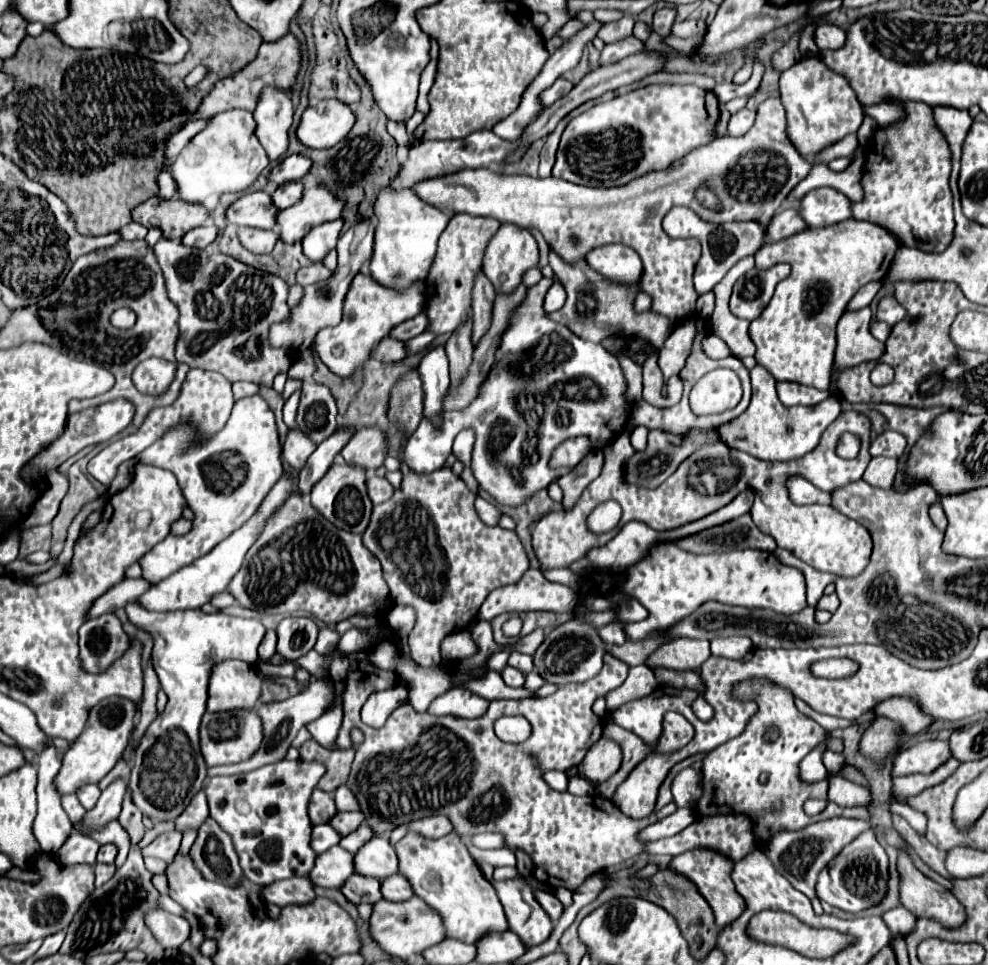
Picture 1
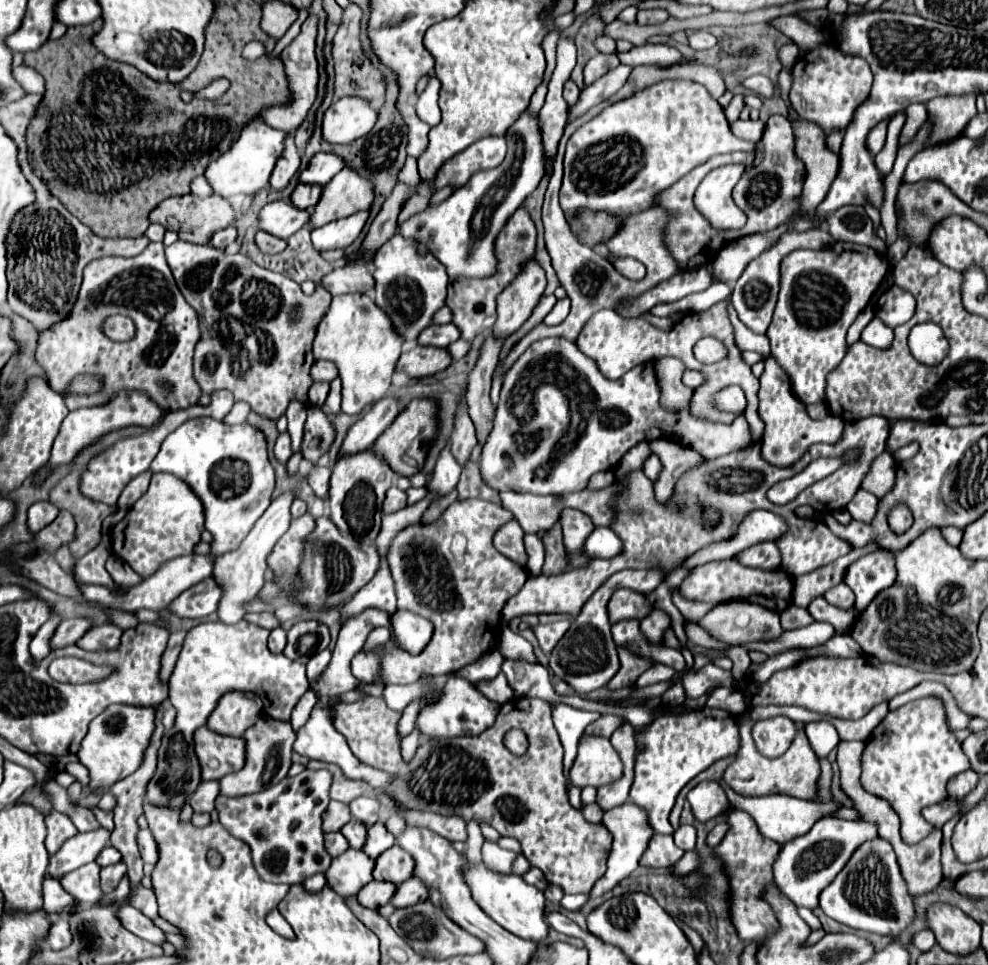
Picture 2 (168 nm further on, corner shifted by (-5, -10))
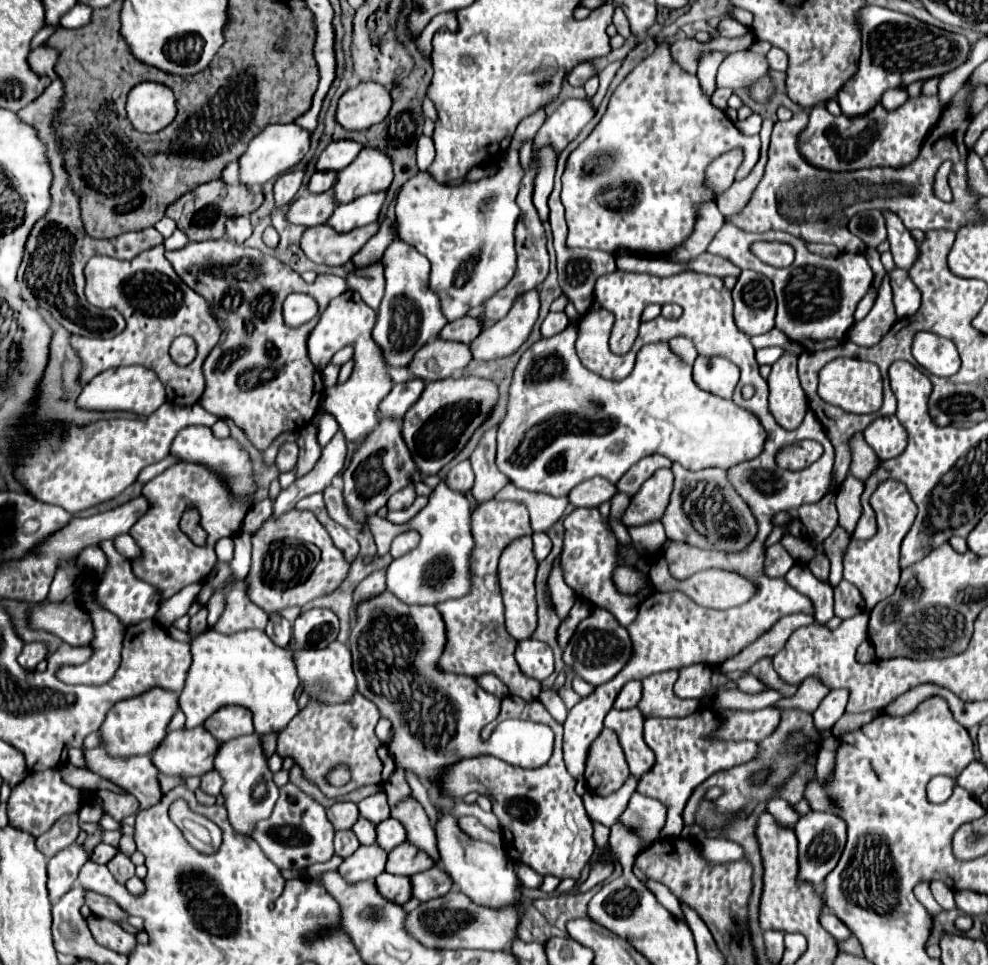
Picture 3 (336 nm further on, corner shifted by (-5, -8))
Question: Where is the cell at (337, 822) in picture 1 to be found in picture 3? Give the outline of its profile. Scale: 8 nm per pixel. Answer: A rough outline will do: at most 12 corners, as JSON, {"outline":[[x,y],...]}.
{"outline":[[360,817],[354,835],[360,845],[372,845],[376,841],[376,825]]}

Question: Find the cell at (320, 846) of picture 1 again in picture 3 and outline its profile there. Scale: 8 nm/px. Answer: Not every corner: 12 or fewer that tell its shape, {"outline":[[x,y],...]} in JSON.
{"outline":[[336,831],[338,857],[352,855],[360,843],[352,831]]}

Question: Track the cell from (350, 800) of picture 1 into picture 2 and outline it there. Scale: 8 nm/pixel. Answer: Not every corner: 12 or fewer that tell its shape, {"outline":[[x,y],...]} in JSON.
{"outline":[[358,797],[352,817],[372,827],[378,821],[378,799]]}

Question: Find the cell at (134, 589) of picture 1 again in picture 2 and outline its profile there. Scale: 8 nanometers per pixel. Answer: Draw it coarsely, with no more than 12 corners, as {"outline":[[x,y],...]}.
{"outline":[[80,617],[62,621],[50,649],[74,645],[90,627]]}

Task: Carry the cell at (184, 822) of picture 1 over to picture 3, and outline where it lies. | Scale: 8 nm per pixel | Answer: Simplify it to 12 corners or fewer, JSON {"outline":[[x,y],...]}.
{"outline":[[218,771],[202,777],[200,789],[208,795],[220,795],[222,777]]}

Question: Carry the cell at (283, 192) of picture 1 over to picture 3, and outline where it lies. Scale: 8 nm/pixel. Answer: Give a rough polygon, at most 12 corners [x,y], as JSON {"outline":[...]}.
{"outline":[[316,171],[308,183],[310,193],[332,189],[336,173]]}

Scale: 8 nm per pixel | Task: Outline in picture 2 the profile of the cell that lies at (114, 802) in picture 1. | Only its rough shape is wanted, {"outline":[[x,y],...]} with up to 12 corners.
{"outline":[[110,831],[76,833],[50,857],[48,875],[62,875],[94,861]]}

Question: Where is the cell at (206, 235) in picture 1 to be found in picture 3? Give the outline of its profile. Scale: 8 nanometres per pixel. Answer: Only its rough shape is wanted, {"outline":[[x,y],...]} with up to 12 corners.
{"outline":[[248,217],[226,221],[226,237],[242,243],[252,235]]}

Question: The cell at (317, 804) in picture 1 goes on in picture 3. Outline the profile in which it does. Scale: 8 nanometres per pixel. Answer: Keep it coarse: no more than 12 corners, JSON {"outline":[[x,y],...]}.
{"outline":[[334,803],[326,815],[336,831],[358,821],[356,803]]}

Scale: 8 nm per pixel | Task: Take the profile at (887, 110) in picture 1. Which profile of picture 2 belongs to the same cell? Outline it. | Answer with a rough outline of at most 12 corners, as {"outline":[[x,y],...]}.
{"outline":[[926,105],[906,109],[900,145],[908,143],[926,121]]}

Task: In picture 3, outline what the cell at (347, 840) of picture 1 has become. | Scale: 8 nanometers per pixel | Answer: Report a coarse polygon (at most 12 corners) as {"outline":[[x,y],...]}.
{"outline":[[398,819],[376,825],[376,843],[392,851],[406,835]]}

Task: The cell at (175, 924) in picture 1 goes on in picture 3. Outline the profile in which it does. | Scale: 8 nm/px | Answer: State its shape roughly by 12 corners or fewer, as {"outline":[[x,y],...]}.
{"outline":[[86,893],[86,905],[96,917],[114,923],[128,913],[112,899]]}

